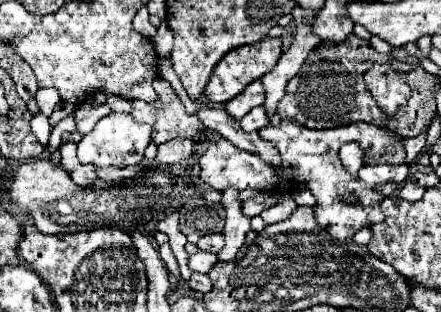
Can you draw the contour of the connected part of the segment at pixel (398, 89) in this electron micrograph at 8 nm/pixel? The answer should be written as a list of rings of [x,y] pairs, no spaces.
[[[392,62],[374,64],[364,74],[364,82],[388,118],[394,116],[400,106],[408,104],[410,86],[406,84],[406,72],[394,70]]]

